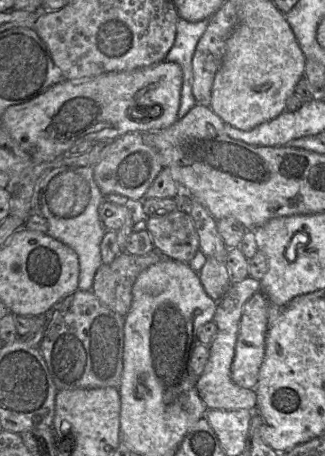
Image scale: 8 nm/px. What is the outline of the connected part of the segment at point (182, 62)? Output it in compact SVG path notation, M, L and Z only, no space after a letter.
M179 18L173 46L164 59L169 62L178 63L183 72L178 119L183 118L196 105L196 100L192 93L192 58L197 43L206 30L208 23L209 19L198 22L189 22L183 18Z

